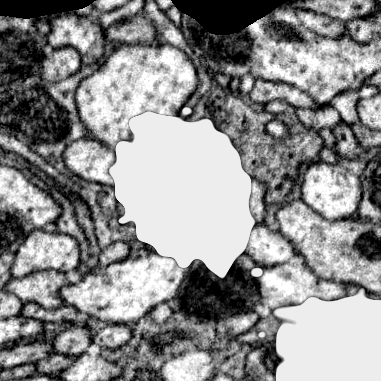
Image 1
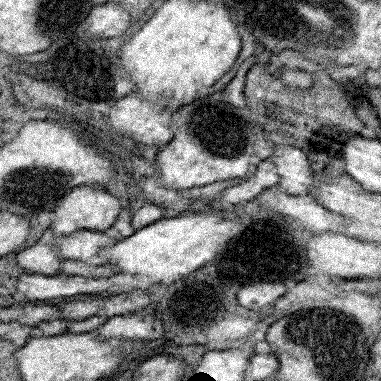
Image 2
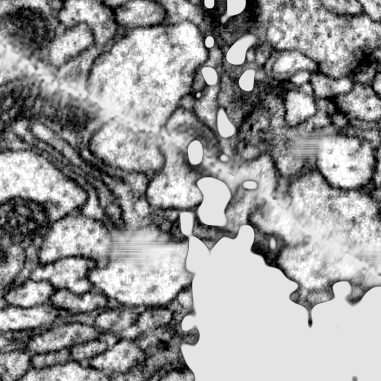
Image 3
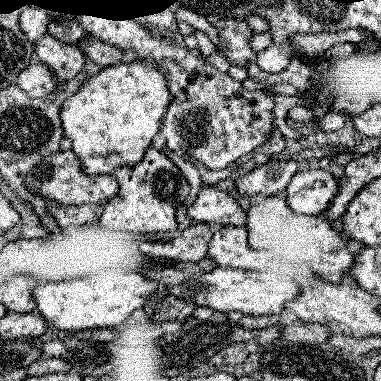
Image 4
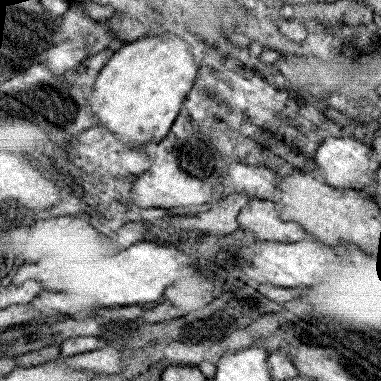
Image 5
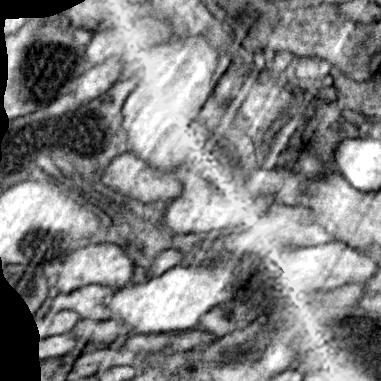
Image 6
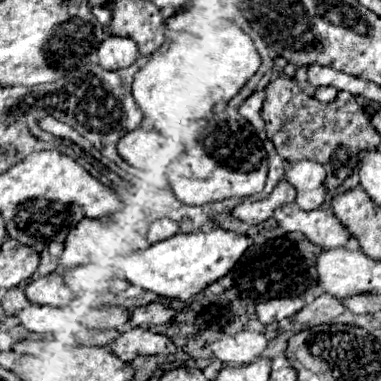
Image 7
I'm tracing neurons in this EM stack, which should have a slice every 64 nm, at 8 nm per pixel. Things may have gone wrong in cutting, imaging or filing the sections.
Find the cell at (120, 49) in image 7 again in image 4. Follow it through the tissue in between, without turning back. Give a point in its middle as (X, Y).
(37, 81)

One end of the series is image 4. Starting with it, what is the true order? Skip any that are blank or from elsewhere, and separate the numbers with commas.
4, 5, 6, 3, 1, 7, 2

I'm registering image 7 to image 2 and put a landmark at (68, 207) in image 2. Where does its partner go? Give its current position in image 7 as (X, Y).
(83, 238)

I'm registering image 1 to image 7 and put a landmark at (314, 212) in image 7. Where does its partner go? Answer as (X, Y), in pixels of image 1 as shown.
(263, 228)

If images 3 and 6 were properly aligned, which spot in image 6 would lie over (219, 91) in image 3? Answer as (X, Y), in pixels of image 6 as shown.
(242, 100)

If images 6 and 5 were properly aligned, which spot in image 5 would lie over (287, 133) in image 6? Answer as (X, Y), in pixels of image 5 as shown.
(270, 130)

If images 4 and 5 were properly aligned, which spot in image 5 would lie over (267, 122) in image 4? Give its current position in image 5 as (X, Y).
(291, 93)

